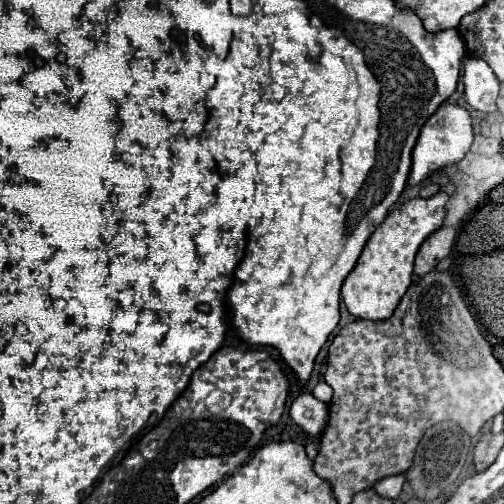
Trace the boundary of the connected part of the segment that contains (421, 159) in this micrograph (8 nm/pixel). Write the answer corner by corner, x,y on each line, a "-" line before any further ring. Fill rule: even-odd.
448,102
442,104
420,130
420,136
412,150
414,164
412,164
412,170
408,176
408,186
418,186
424,180
428,180
432,172
460,162
466,156
466,152
470,150
470,144
472,144
472,120
470,120
468,110
448,104

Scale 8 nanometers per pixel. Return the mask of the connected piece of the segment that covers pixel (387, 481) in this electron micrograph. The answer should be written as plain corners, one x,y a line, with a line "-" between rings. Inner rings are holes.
396,474
396,476
388,476
384,480
378,480
378,484
374,484
374,490
380,492
380,496
384,496
384,498
398,498
402,484
404,484
404,474

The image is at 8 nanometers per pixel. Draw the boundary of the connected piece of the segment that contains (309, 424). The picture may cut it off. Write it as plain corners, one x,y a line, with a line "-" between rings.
300,392
290,406
290,418
304,430
304,434
320,438
328,426
328,404
316,400
310,392

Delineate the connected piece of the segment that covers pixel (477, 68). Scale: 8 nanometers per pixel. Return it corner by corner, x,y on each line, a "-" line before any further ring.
474,56
464,58
464,98
466,102
480,112
496,112
496,98
500,82
494,76
492,68

